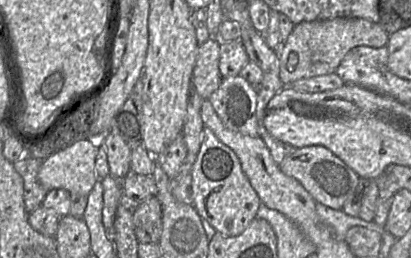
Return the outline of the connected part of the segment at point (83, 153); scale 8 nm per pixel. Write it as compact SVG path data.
M104 136L89 137L42 161L38 182L47 190L65 189L87 196L99 181L95 160L103 142Z

